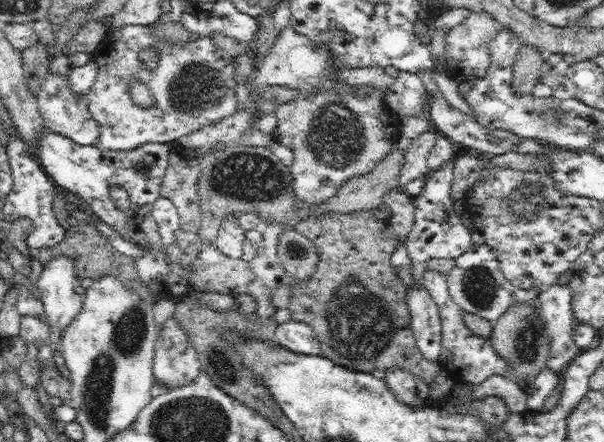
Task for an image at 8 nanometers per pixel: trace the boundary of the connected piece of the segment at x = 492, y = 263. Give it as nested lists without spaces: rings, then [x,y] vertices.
[[[474,243],[464,254],[455,258],[455,262],[455,266],[447,275],[447,285],[453,301],[461,306],[464,312],[480,316],[488,322],[498,321],[498,318],[512,306],[512,294],[516,288],[502,274],[495,250],[486,243]]]

